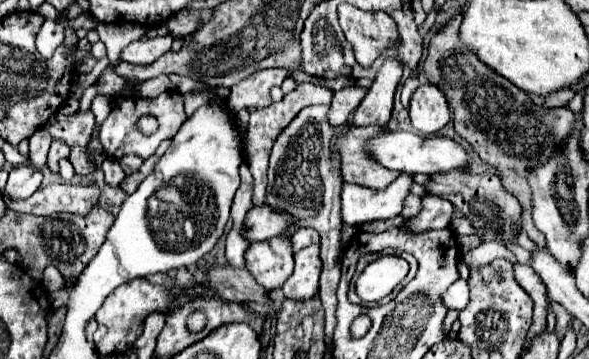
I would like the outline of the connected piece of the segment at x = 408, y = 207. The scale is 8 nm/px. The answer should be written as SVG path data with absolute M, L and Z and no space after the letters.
M409 194L404 201L403 210L400 215L406 218L417 215L422 208L422 199L421 196Z

